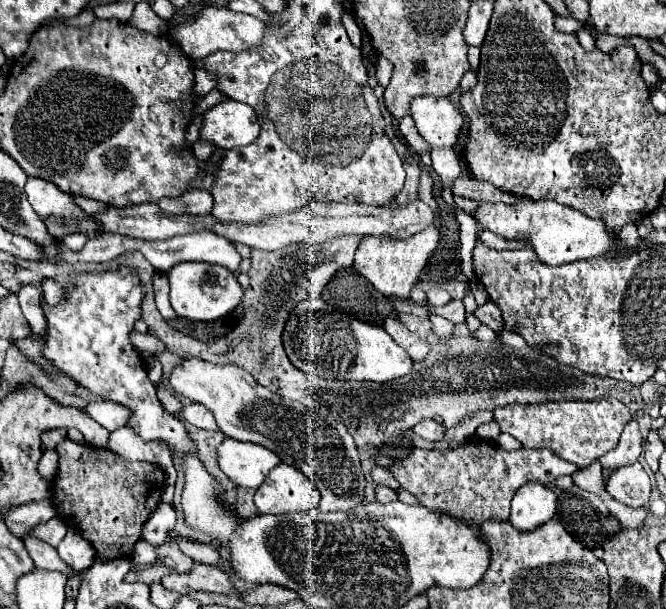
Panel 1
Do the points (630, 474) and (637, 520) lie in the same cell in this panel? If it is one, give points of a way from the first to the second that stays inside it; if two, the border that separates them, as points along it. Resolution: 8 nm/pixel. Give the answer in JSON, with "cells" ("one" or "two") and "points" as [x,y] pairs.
{"cells":"two","points":[[604,491],[610,498],[627,507],[646,507]]}

